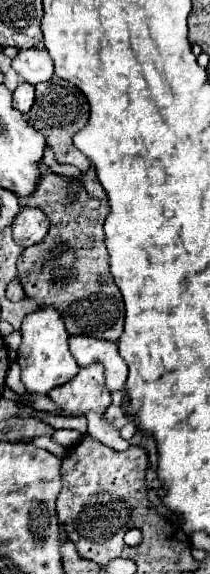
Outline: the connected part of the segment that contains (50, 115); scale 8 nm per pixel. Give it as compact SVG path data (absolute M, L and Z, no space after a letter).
M53 76L51 80L43 82L43 84L37 84L35 86L35 104L29 112L29 124L43 132L47 136L47 146L55 152L55 158L59 164L71 164L71 166L77 166L81 172L87 172L89 168L89 160L85 154L81 154L75 146L73 146L73 134L77 130L81 130L85 126L89 118L89 104L87 104L87 98L83 96L83 92L73 86L71 82L65 82L57 76Z

